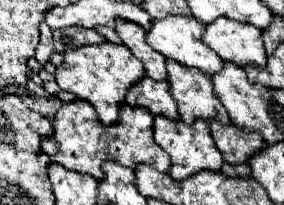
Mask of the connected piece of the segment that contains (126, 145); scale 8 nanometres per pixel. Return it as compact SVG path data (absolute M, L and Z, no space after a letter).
M84 100L64 102L52 120L52 126L54 126L52 138L42 138L42 150L50 156L52 162L62 164L68 170L86 172L98 180L104 176L100 168L104 160L116 160L130 168L144 162L156 168L158 172L168 172L170 158L160 146L156 146L152 138L152 122L154 122L154 116L148 114L148 110L122 104L118 122L106 126L98 122L90 102L84 102Z

